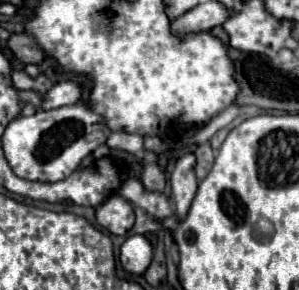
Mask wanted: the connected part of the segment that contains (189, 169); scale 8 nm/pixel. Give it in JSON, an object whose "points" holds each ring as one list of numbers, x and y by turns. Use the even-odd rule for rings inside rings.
{"points":[[187,153,179,157,173,173,171,173,171,187,175,195,175,207,177,207,177,219,185,219,189,205,197,191,197,177,195,177,195,155]]}

